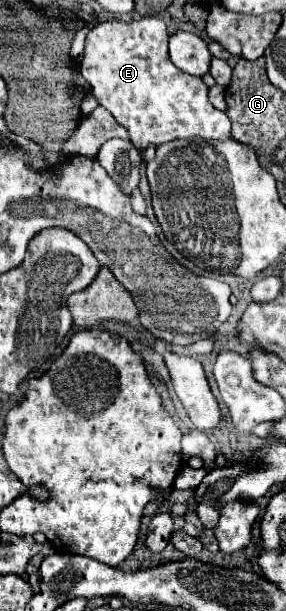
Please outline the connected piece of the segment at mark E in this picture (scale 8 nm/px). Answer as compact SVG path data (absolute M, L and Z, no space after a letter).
M144 17L134 23L124 21L106 21L98 23L86 37L84 59L80 63L82 77L90 83L92 95L96 101L106 107L114 119L130 131L130 141L136 149L146 149L148 143L160 145L172 139L228 139L230 137L230 119L226 113L214 109L208 101L208 87L200 77L192 77L180 71L168 57L168 29L166 23L158 17Z

